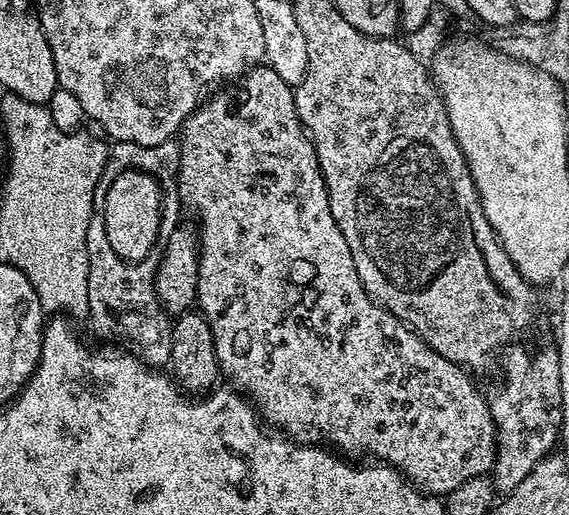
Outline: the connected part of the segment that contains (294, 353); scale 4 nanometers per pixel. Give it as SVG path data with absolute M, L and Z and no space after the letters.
M258 66L214 92L181 125L181 160L177 163L175 192L181 195L186 210L193 212L194 218L197 219L199 278L195 304L211 326L220 375L224 379L226 376L230 380L226 381L238 393L244 394L252 401L266 425L274 424L275 427L281 428L277 430L290 440L295 440L298 444L324 446L349 458L376 458L396 468L410 484L420 488L422 492L438 498L444 497L463 486L463 482L476 476L485 476L492 469L493 459L497 457L497 427L489 409L489 401L486 393L481 393L473 385L473 380L469 377L472 375L462 365L443 358L443 354L427 346L427 342L423 342L413 329L377 303L363 286L355 270L347 238L343 238L343 230L339 230L335 214L331 214L325 179L313 149L313 142L309 139L305 127L301 125L301 119L295 110L293 93L294 89L287 82L283 82L275 70L268 66Z

